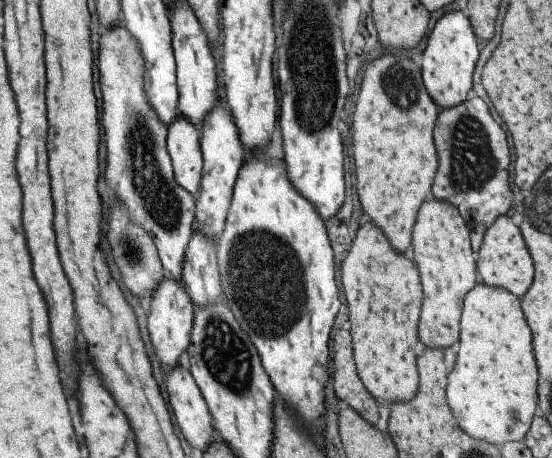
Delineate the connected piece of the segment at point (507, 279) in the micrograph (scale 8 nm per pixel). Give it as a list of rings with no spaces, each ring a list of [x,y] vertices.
[[[500,215],[490,226],[487,226],[476,254],[475,265],[484,284],[505,288],[518,298],[529,289],[532,282],[532,260],[530,260],[519,227],[505,215]]]

